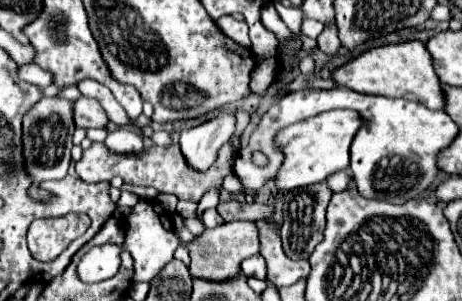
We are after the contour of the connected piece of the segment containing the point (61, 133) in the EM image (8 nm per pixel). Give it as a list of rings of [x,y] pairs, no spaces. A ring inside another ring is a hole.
[[[44,97],[40,99],[24,117],[24,155],[26,169],[32,175],[34,183],[46,179],[62,179],[70,167],[70,149],[72,149],[72,133],[74,133],[74,117],[72,117],[72,101],[62,97]]]

